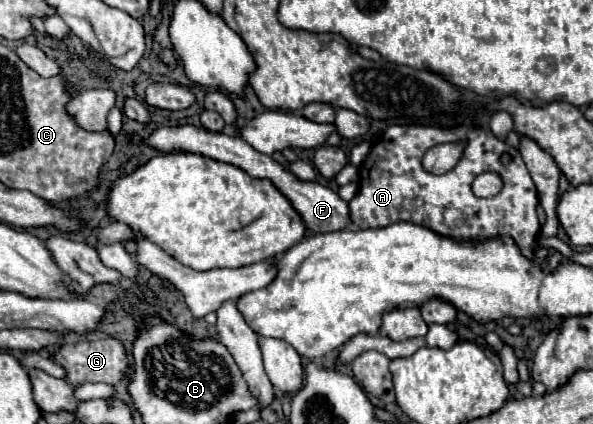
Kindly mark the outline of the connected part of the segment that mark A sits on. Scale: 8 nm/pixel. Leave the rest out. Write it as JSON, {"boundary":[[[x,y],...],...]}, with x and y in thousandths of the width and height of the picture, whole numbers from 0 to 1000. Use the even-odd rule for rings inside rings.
{"boundary":[[[658,297],[644,330],[621,363],[621,382],[614,377],[604,396],[604,453],[597,476],[590,472],[590,524],[604,538],[644,538],[661,524],[688,519],[708,533],[718,533],[745,557],[762,557],[769,566],[789,561],[830,561],[836,552],[857,552],[867,561],[884,604],[897,608],[897,580],[911,557],[911,524],[904,509],[907,453],[887,401],[877,358],[853,335],[840,330],[826,307],[813,302],[728,302],[728,297]],[[745,335],[782,335],[782,358],[772,387],[752,410],[732,415],[712,396],[712,368],[722,349],[739,344]],[[860,363],[860,382],[847,387],[843,373]],[[833,401],[847,415],[850,443],[833,467],[806,467],[796,453],[796,425],[813,410]],[[769,491],[782,505],[782,519],[772,524],[769,538],[755,538],[749,528],[749,495]]]}

